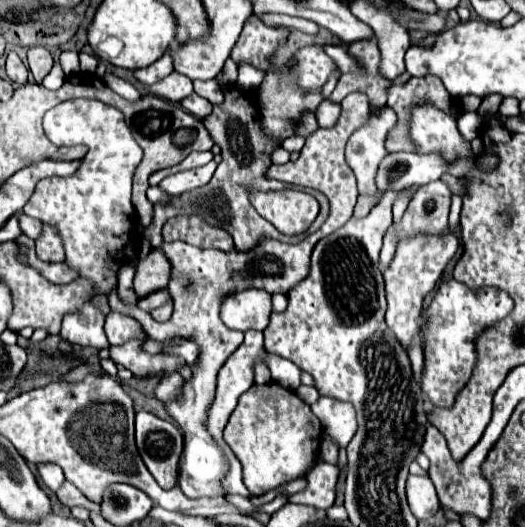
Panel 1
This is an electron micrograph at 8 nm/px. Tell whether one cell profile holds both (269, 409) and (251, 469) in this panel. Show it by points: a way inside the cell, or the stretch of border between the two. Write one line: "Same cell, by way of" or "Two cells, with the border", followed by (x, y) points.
Same cell, by way of (264, 440)

